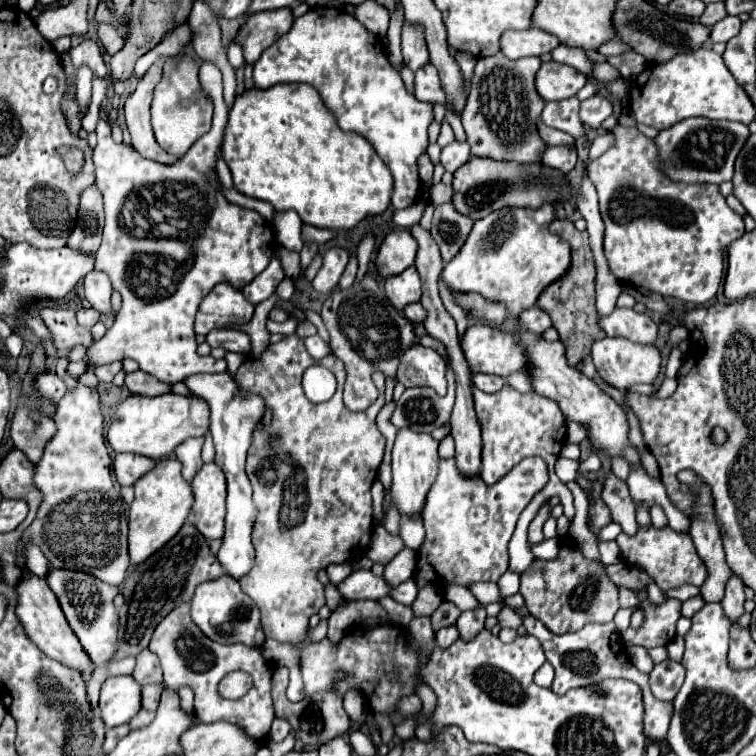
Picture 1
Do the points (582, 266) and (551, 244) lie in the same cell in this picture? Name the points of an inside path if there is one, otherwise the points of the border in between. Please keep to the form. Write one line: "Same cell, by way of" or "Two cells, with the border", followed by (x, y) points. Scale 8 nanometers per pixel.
Two cells, with the border (536, 305), (543, 290), (547, 286), (554, 285), (559, 278), (566, 276), (572, 266), (571, 245), (561, 235), (550, 231), (551, 224), (556, 220)

